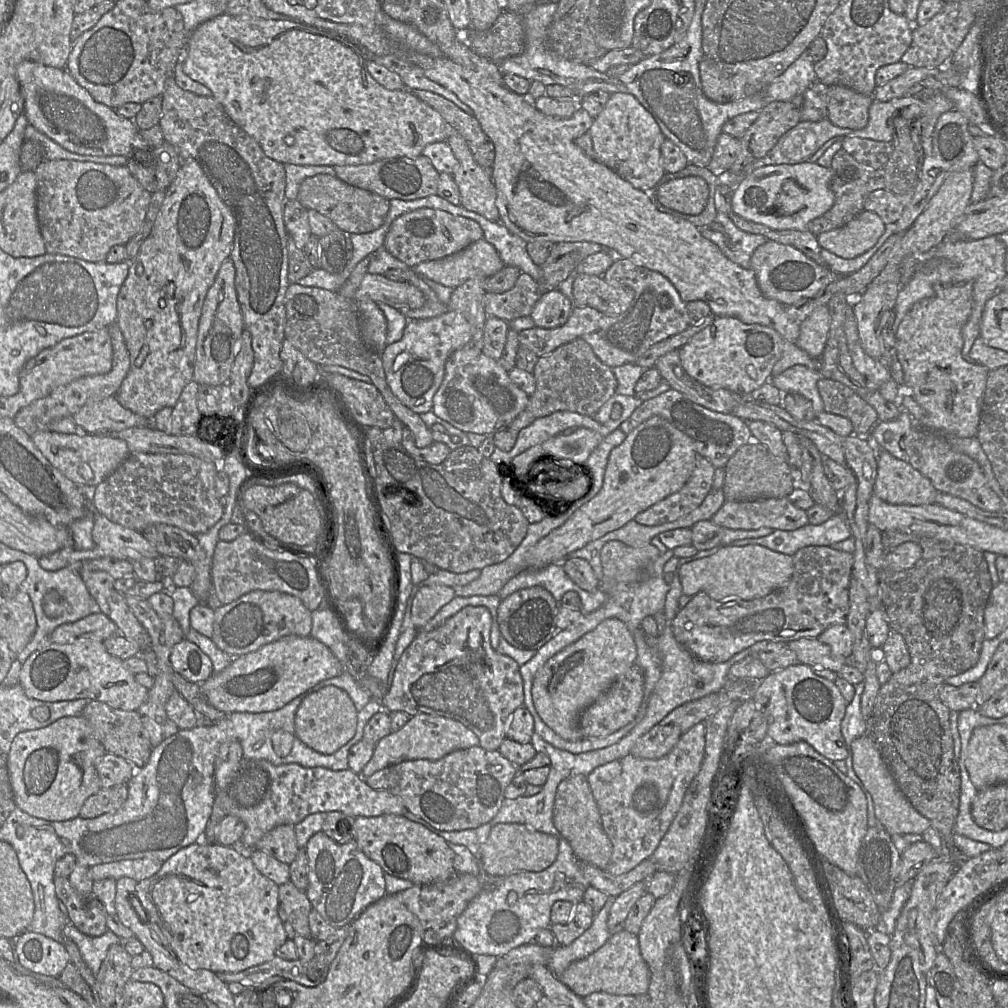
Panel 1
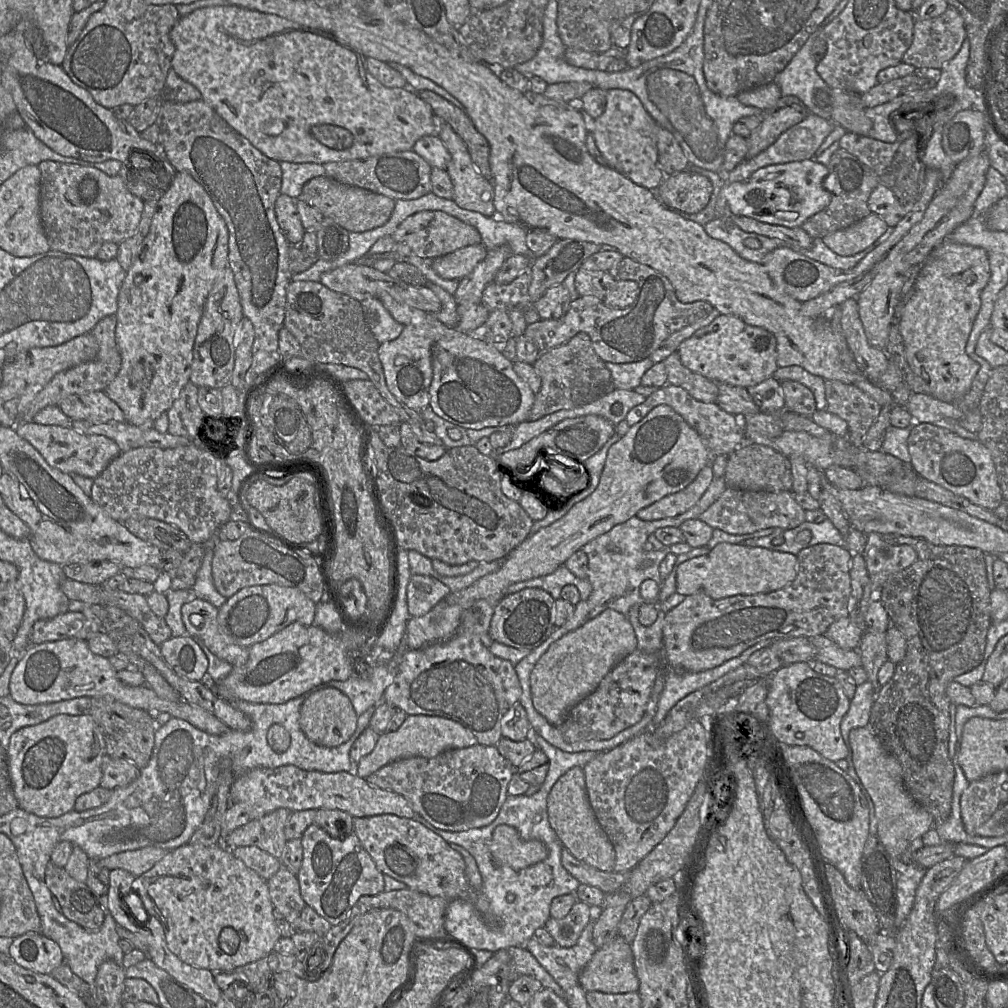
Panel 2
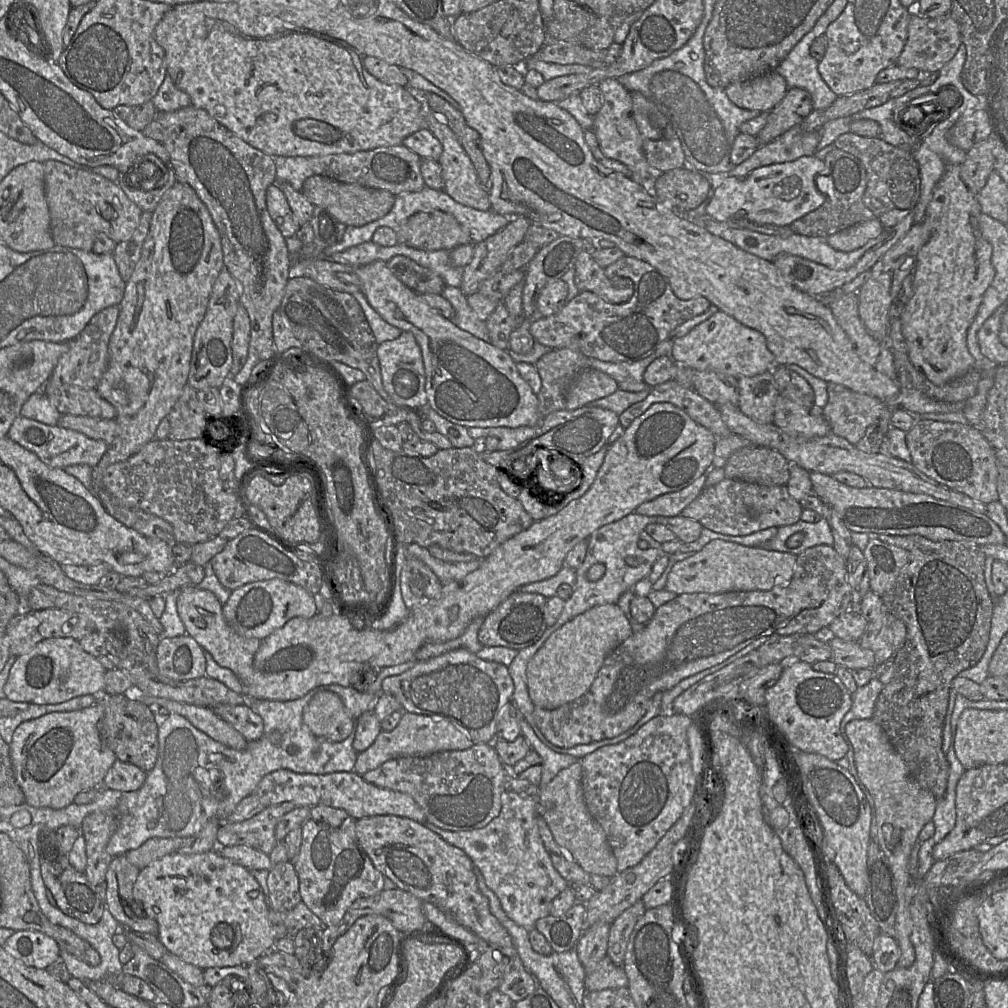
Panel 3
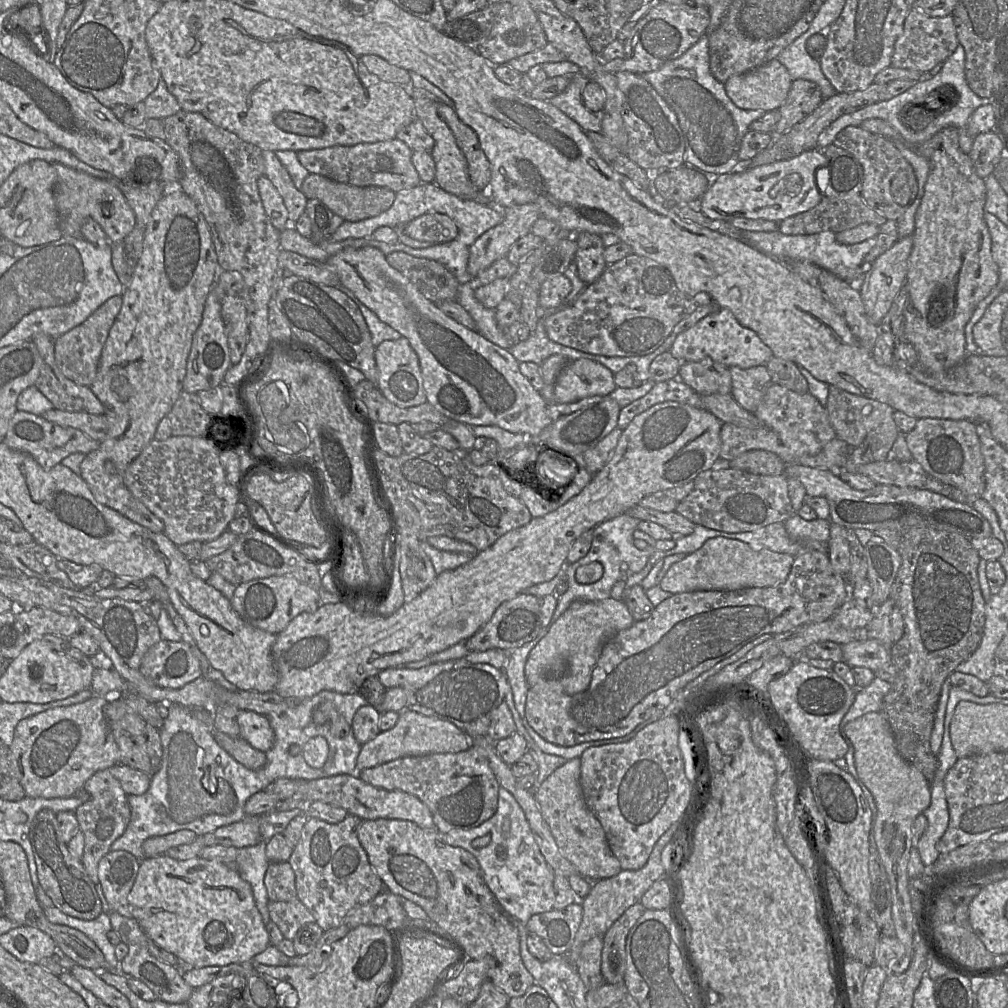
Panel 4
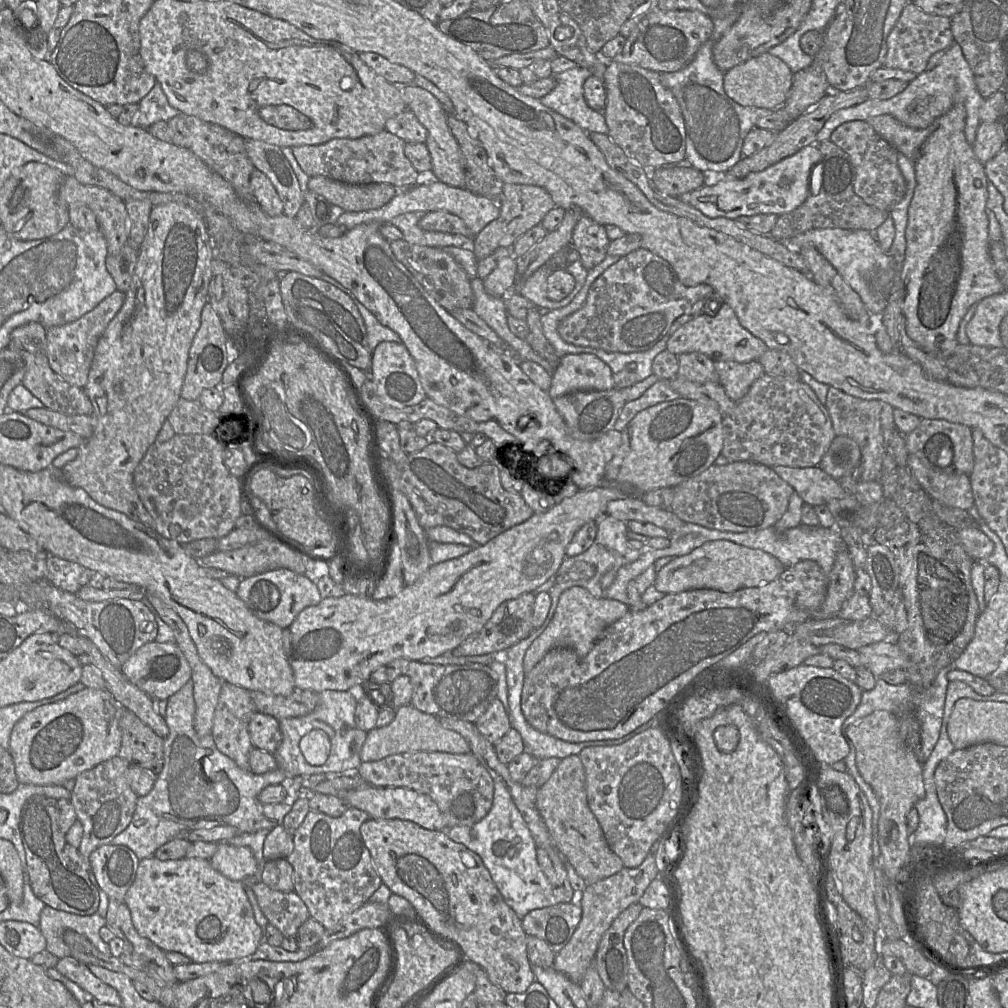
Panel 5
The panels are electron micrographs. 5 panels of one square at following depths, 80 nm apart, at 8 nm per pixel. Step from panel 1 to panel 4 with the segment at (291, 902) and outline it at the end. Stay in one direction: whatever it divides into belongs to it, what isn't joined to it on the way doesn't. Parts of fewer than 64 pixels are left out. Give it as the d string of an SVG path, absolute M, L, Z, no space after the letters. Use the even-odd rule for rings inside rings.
M289 861L270 862L264 876L264 885L271 901L289 901L297 897L295 873Z

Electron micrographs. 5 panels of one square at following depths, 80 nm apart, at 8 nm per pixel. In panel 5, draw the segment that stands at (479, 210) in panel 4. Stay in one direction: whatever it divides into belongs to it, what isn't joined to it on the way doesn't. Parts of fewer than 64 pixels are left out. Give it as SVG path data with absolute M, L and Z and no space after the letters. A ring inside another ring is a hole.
M433 174L422 175L422 183L416 184L408 189L399 189L395 197L378 209L365 211L344 211L338 218L336 224L345 226L348 229L362 223L386 224L403 213L407 212L432 212L447 211L460 217L472 232L474 238L491 221L498 218L500 208L498 208L490 197L479 196L470 192L467 188L450 186L437 180Z

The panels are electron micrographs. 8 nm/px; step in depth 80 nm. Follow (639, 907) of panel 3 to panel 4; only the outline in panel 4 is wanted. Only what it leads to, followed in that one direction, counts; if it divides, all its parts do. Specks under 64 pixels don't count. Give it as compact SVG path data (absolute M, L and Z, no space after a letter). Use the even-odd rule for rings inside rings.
M641 903L629 907L603 936L601 974L605 983L624 983L626 970L626 939L646 908Z

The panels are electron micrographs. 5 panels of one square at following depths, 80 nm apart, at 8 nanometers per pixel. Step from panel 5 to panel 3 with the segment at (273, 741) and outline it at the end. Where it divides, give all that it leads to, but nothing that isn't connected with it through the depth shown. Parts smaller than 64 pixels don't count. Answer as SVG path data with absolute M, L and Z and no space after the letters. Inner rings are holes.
M219 704L211 707L212 711L232 725L247 741L255 741L264 734L262 718L245 705Z

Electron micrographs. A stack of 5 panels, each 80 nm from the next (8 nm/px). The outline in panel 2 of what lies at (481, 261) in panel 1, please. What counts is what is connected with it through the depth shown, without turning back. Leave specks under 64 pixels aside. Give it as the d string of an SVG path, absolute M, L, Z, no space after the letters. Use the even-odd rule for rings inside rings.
M482 243L468 245L432 259L431 266L442 278L460 280L469 275L487 253Z

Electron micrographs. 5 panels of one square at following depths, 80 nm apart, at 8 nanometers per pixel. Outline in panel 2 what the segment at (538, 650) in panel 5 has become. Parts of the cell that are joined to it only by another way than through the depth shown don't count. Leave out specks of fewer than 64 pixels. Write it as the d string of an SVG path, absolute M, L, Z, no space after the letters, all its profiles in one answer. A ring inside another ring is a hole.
M606 609L578 629L551 644L530 674L535 710L551 725L559 726L569 710L590 695L603 678L637 649L637 639L628 618Z

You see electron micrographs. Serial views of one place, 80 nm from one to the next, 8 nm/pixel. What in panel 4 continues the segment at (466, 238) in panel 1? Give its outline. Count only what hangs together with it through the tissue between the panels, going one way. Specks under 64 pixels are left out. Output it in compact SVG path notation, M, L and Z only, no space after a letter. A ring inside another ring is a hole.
M425 213L404 225L404 231L410 237L439 244L452 241L458 235L456 222L444 213Z

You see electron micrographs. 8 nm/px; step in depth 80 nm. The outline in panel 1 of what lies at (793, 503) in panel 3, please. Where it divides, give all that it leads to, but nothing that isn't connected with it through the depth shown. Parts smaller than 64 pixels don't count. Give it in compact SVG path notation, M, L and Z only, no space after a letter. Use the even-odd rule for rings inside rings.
M788 497L728 501L711 521L725 529L757 530L771 528L794 531L809 524L807 512L794 506Z

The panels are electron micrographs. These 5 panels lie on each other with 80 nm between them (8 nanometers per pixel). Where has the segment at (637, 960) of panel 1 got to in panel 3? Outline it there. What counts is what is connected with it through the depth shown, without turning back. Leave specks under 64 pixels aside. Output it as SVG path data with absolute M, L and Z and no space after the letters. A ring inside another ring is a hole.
M605 956L591 974L586 974L584 980L587 991L601 991L628 987L628 978L623 966L618 966Z

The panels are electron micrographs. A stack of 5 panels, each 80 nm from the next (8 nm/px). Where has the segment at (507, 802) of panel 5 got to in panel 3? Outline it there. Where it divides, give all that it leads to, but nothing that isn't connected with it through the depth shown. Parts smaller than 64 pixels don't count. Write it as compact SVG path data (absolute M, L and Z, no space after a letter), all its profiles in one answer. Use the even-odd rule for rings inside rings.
M505 790L501 794L501 810L499 815L483 828L467 831L448 831L438 828L428 821L421 824L441 836L449 844L463 850L483 875L487 887L499 899L506 915L516 924L530 931L534 929L538 919L550 915L552 900L570 886L553 867L550 856L539 834L537 825L538 816L538 796L528 796ZM477 843L482 843L484 849L478 850L476 848Z

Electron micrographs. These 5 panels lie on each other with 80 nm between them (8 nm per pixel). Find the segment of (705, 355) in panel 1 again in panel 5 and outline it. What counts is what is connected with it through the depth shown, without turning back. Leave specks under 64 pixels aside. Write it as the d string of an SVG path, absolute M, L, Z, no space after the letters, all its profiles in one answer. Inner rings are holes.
M723 303L715 316L699 315L679 327L669 338L666 350L679 356L684 353L699 352L713 361L735 361L747 363L759 358L768 350L766 344L755 337L739 322L734 310Z

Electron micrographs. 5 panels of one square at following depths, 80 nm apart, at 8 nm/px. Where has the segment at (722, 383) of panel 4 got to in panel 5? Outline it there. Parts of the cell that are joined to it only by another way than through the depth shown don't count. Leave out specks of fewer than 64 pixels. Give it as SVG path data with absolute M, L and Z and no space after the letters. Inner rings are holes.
M692 352L680 354L679 368L676 376L683 377L695 383L718 382L714 361L707 355Z

